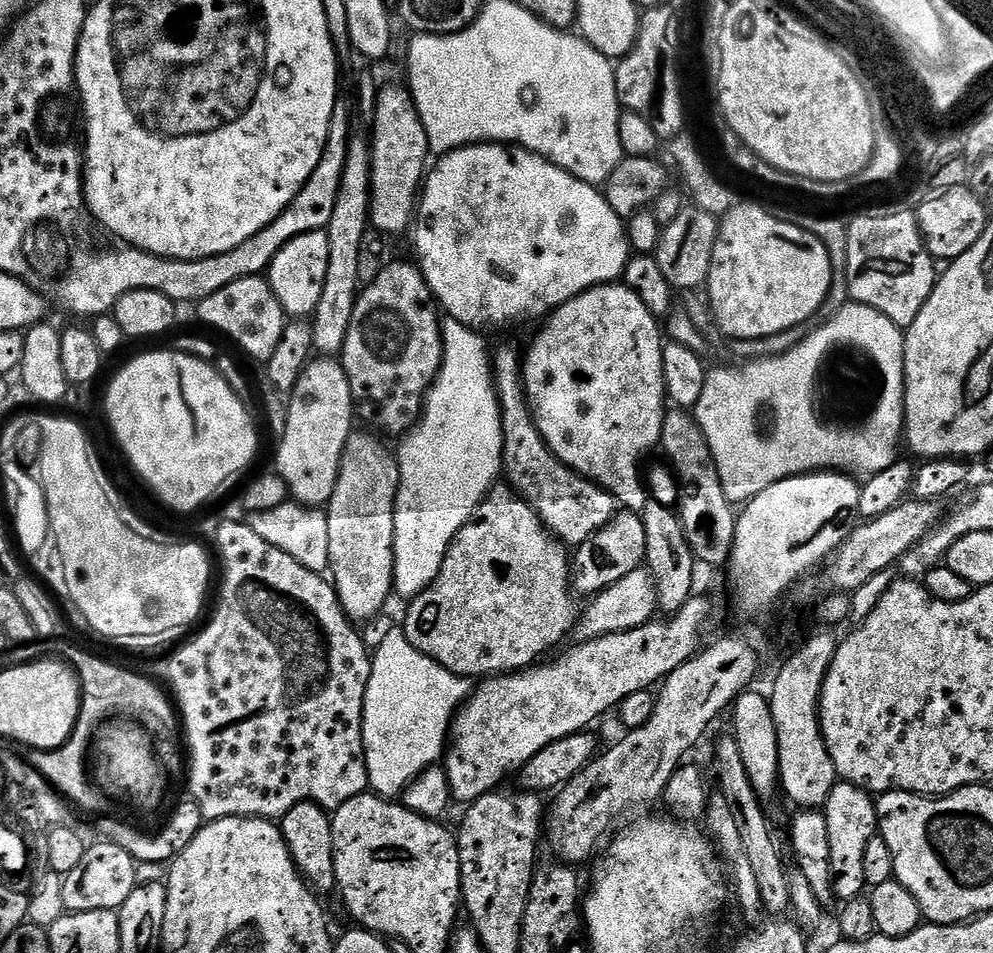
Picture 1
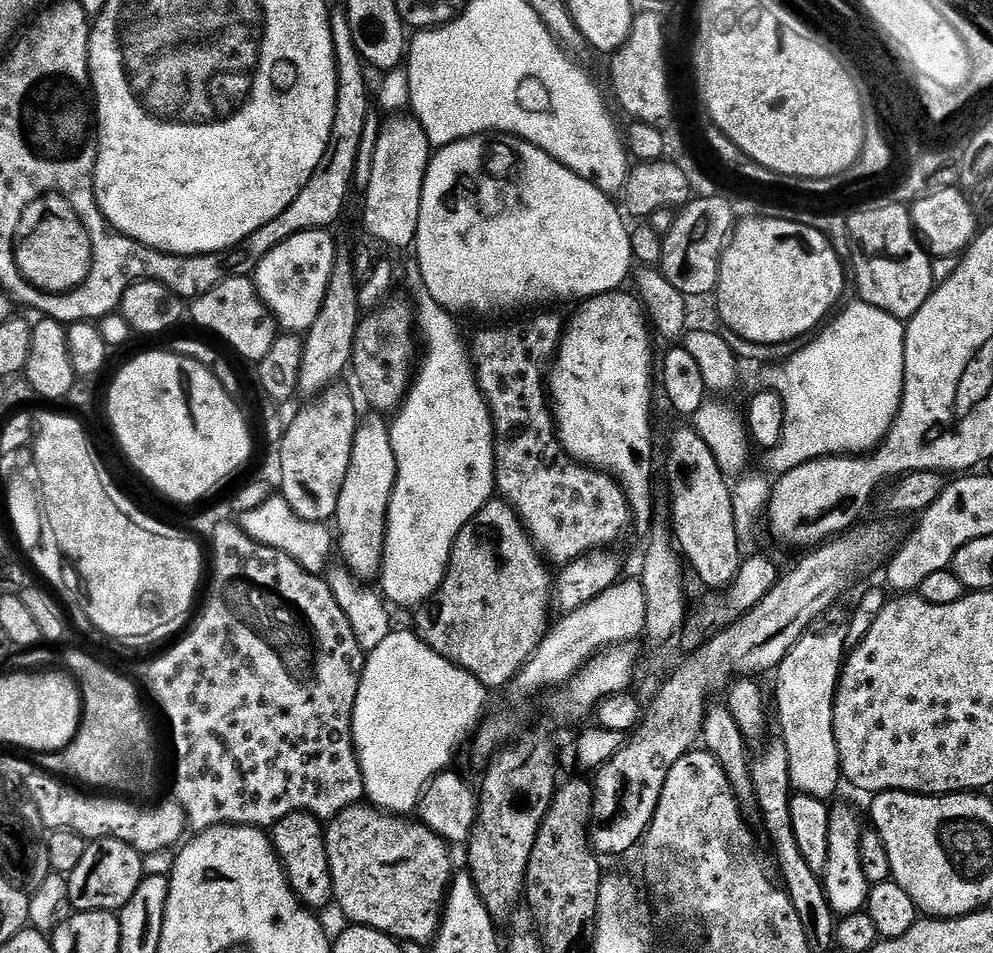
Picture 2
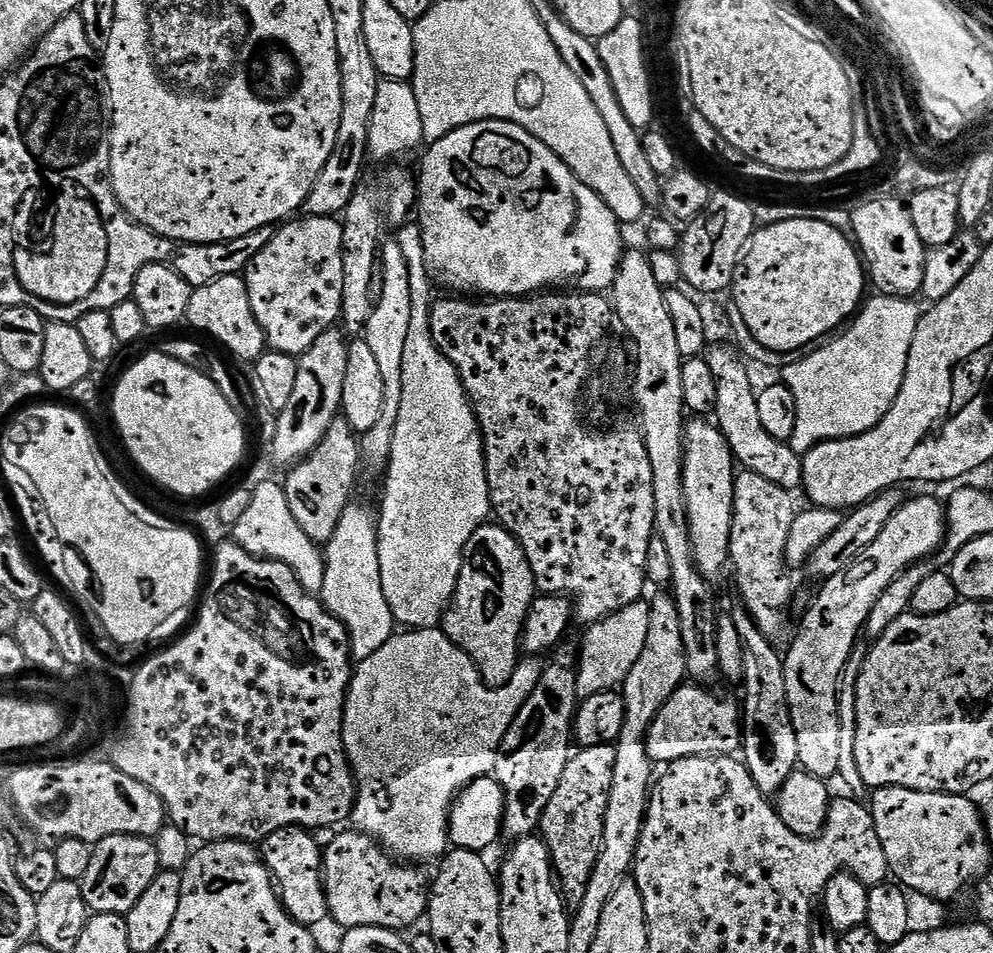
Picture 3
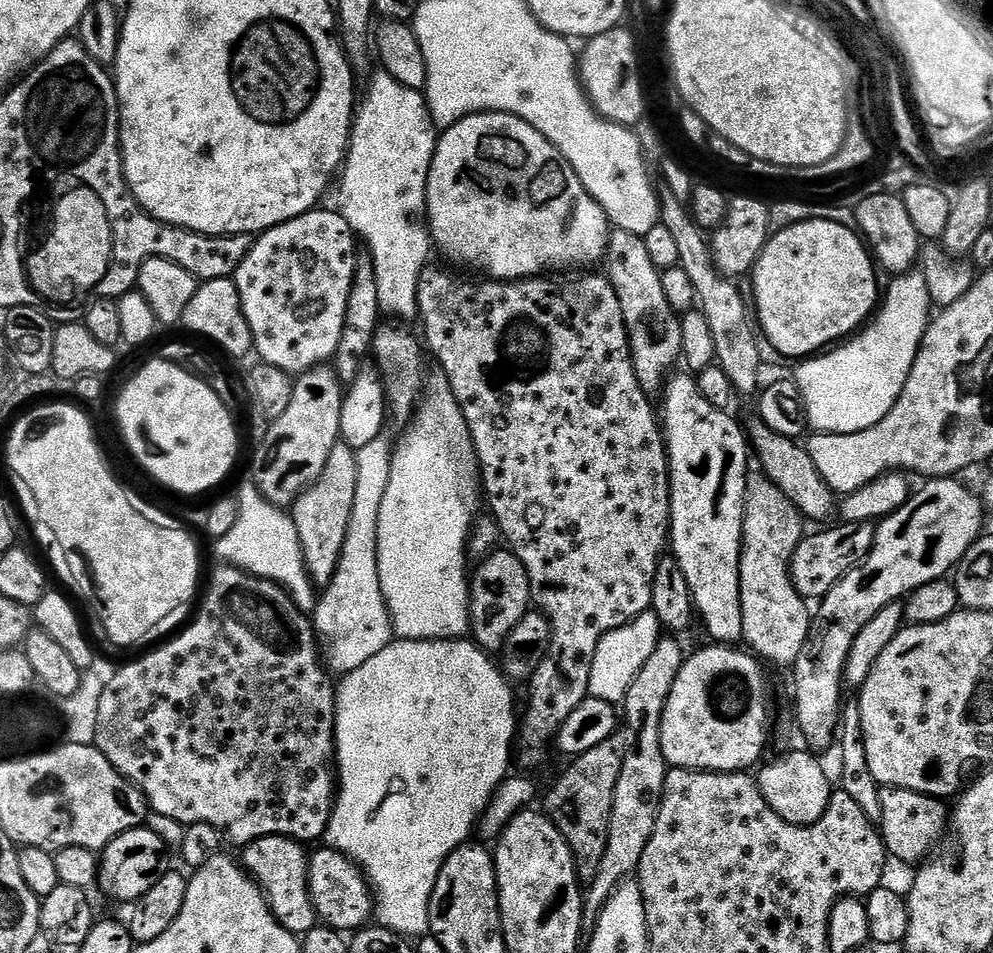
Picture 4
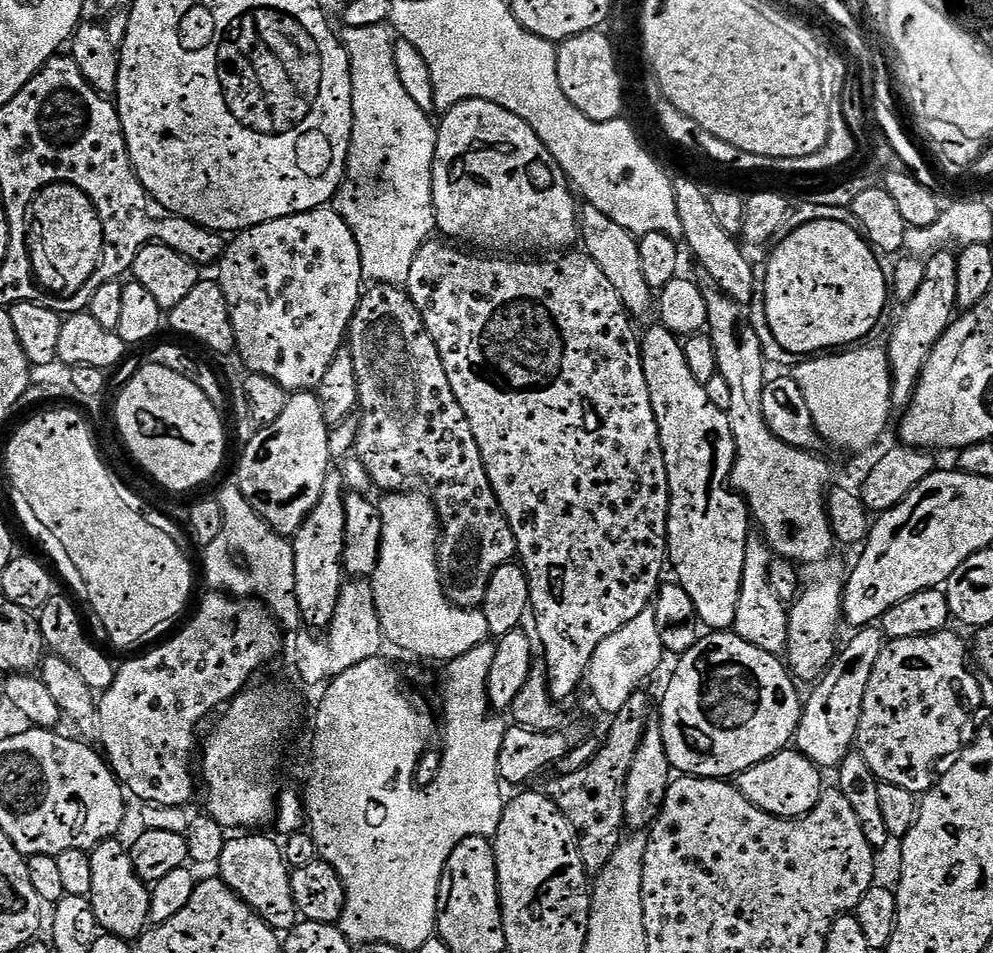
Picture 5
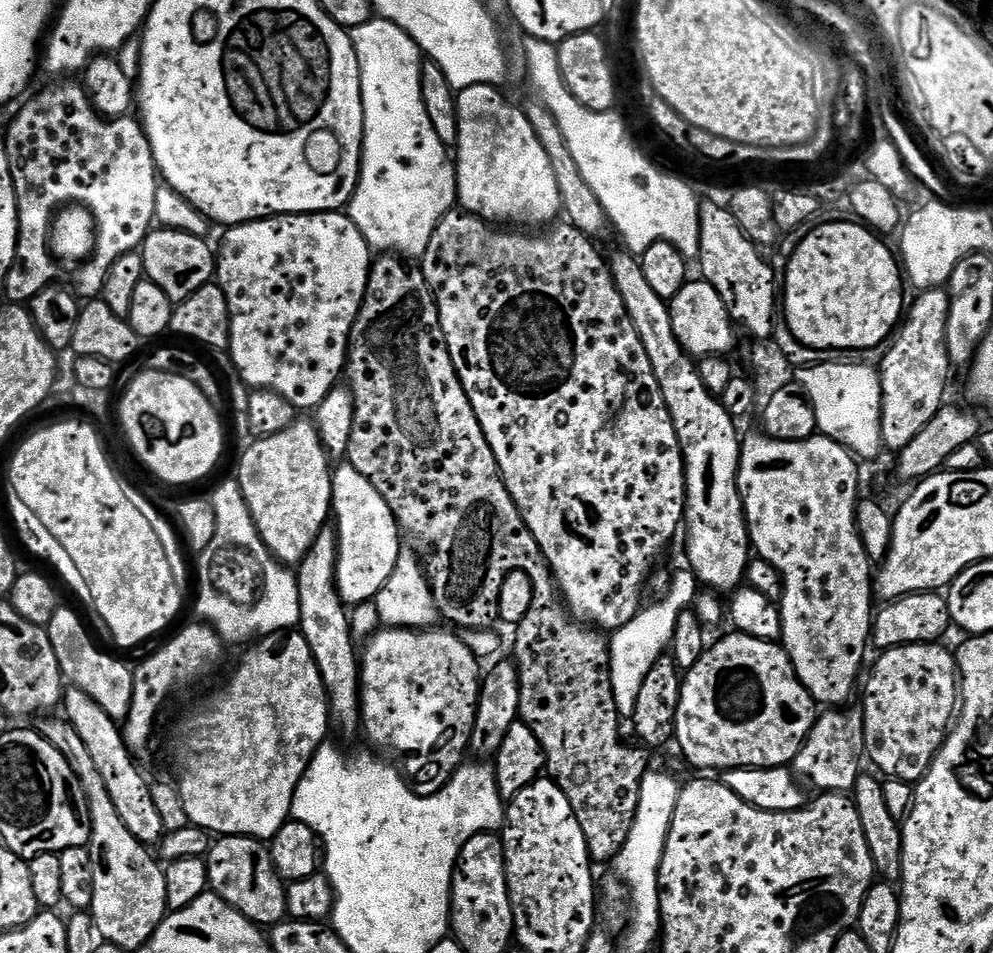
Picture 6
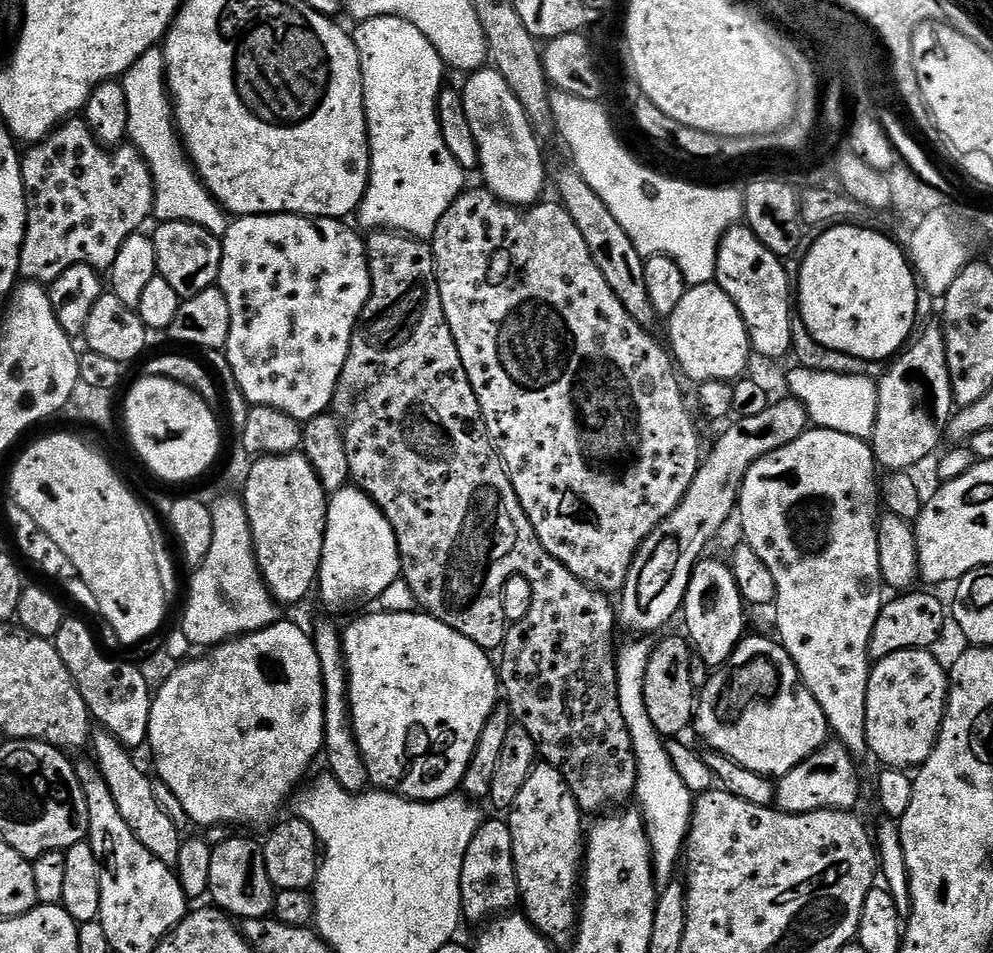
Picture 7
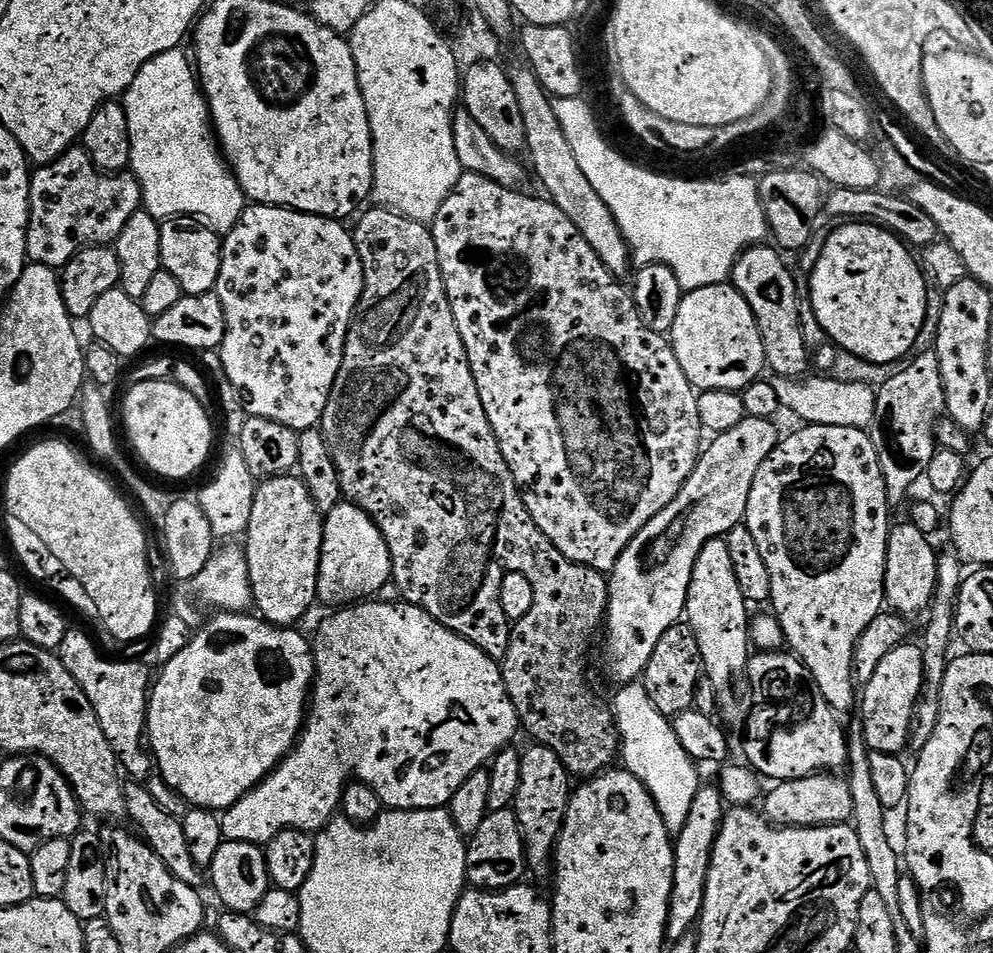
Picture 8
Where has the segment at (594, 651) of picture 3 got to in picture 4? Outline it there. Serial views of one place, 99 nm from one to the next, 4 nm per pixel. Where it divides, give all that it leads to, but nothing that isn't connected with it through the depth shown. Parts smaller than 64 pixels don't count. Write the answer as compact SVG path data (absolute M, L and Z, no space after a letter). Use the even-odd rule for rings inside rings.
M651 610L643 612L630 623L623 624L622 627L615 628L613 632L606 634L602 642L598 642L598 650L594 654L594 666L590 666L589 696L602 698L617 706L623 705L634 678L638 678L638 670L646 666L646 661L650 659L650 654L654 654L661 638L661 624Z

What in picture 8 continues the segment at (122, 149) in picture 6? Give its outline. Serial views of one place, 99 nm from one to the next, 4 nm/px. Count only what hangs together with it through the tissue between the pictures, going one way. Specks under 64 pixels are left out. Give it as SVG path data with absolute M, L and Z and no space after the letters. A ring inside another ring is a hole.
M73 146L68 151L63 152L62 155L54 162L49 164L39 165L31 173L30 176L30 194L28 195L28 237L26 238L26 250L28 251L28 260L34 264L45 264L51 268L60 270L65 264L69 264L74 258L74 254L78 254L84 248L94 248L97 246L112 246L115 245L116 239L122 234L122 230L126 230L126 222L130 222L130 218L134 218L134 214L141 211L142 197L140 195L140 183L137 182L136 177L129 174L127 171L110 173L102 172L96 167L96 163L88 156L83 147Z

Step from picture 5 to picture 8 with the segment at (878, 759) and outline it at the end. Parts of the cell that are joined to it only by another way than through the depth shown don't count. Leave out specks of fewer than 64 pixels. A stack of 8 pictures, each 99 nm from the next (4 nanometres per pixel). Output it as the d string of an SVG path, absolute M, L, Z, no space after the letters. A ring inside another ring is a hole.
M905 642L878 665L874 670L874 678L863 685L862 699L858 704L858 713L864 719L862 735L864 743L873 752L903 753L909 747L912 719L916 715L916 707L921 701L924 688L923 650L920 646Z

